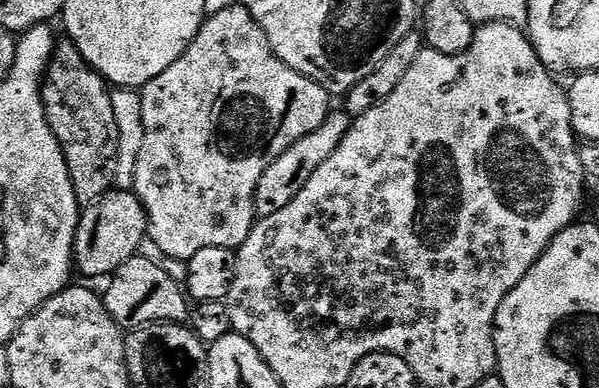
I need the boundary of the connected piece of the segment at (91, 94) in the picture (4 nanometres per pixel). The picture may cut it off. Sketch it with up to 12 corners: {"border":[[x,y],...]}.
{"border":[[57,41],[40,87],[76,201],[116,186],[109,83]]}

